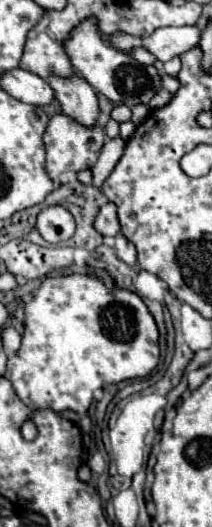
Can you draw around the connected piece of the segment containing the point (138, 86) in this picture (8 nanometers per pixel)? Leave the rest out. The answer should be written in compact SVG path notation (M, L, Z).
M89 16L85 20L81 20L69 34L69 38L63 42L65 52L75 68L75 72L79 72L87 82L91 82L91 86L95 90L99 90L101 94L105 94L111 102L119 104L127 104L127 106L135 106L139 102L147 104L155 90L159 90L159 72L153 66L143 66L139 64L135 58L129 58L129 54L123 52L113 52L107 42L101 38L99 28L97 28L97 18Z

